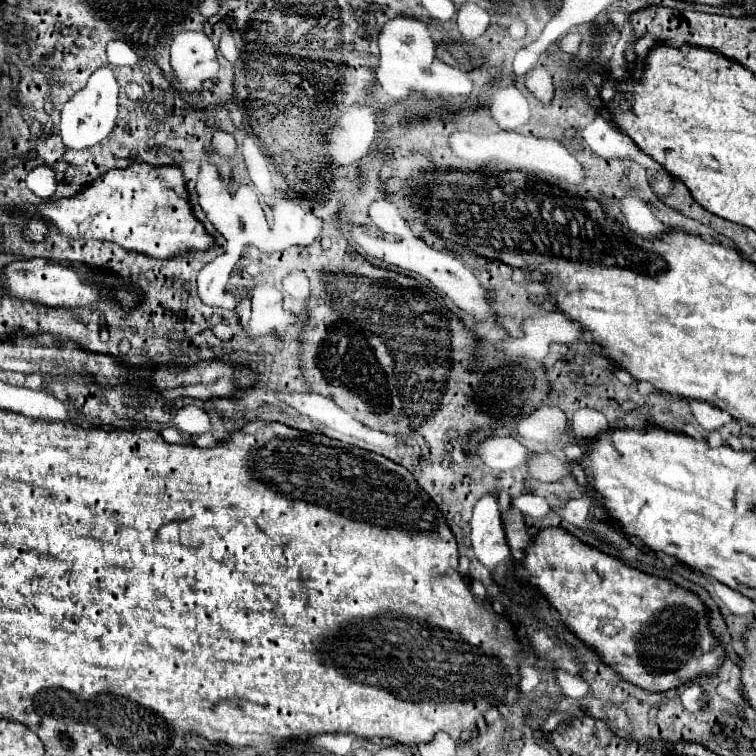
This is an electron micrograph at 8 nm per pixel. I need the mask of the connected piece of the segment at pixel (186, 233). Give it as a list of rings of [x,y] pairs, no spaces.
[[[132,163],[124,169],[110,169],[96,181],[84,185],[74,197],[62,197],[56,201],[44,201],[38,207],[26,205],[26,211],[38,211],[38,215],[46,221],[50,221],[62,235],[72,239],[86,239],[86,241],[108,241],[114,243],[126,251],[134,251],[158,261],[172,259],[176,253],[188,253],[188,251],[208,251],[216,245],[216,239],[206,231],[204,223],[200,223],[194,213],[188,199],[188,189],[184,183],[182,169],[176,165],[148,165],[148,163]]]

